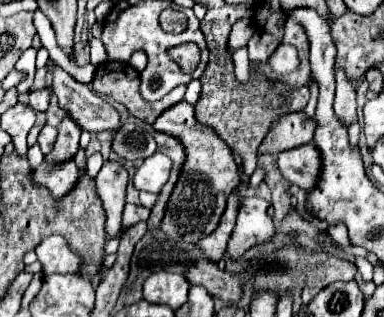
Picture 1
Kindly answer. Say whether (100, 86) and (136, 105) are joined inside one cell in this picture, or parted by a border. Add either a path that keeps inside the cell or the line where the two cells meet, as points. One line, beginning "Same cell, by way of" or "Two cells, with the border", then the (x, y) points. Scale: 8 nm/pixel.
Same cell, by way of (120, 88)

